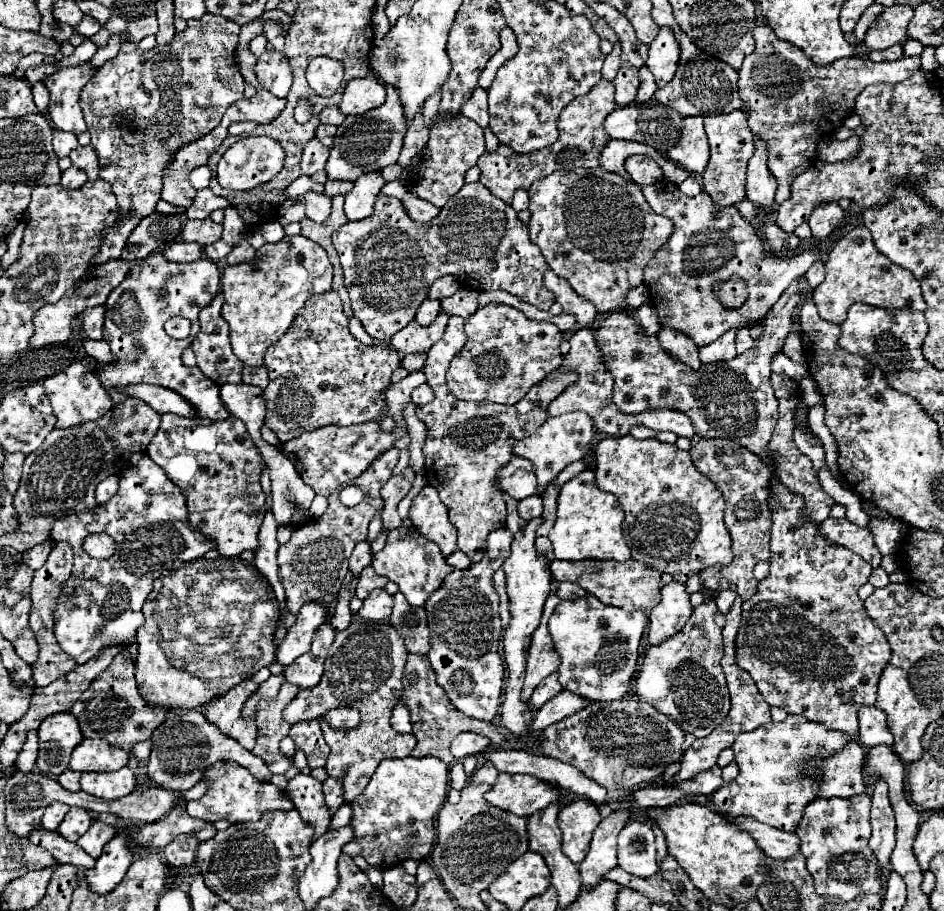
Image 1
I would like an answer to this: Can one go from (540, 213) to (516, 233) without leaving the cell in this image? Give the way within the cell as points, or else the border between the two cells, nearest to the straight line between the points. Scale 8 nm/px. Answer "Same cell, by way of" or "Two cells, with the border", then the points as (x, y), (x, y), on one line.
Two cells, with the border (528, 228), (529, 238), (531, 239), (531, 242), (535, 244), (536, 247), (540, 248), (541, 254), (543, 254), (544, 259), (547, 261), (549, 268)

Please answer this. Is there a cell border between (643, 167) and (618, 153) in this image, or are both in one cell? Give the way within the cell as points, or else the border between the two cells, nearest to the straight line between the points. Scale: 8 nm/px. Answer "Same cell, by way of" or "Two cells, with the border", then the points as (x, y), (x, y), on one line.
Two cells, with the border (634, 183), (634, 180), (631, 178), (631, 176), (629, 176), (629, 173), (625, 170), (625, 160), (634, 155), (647, 156)

